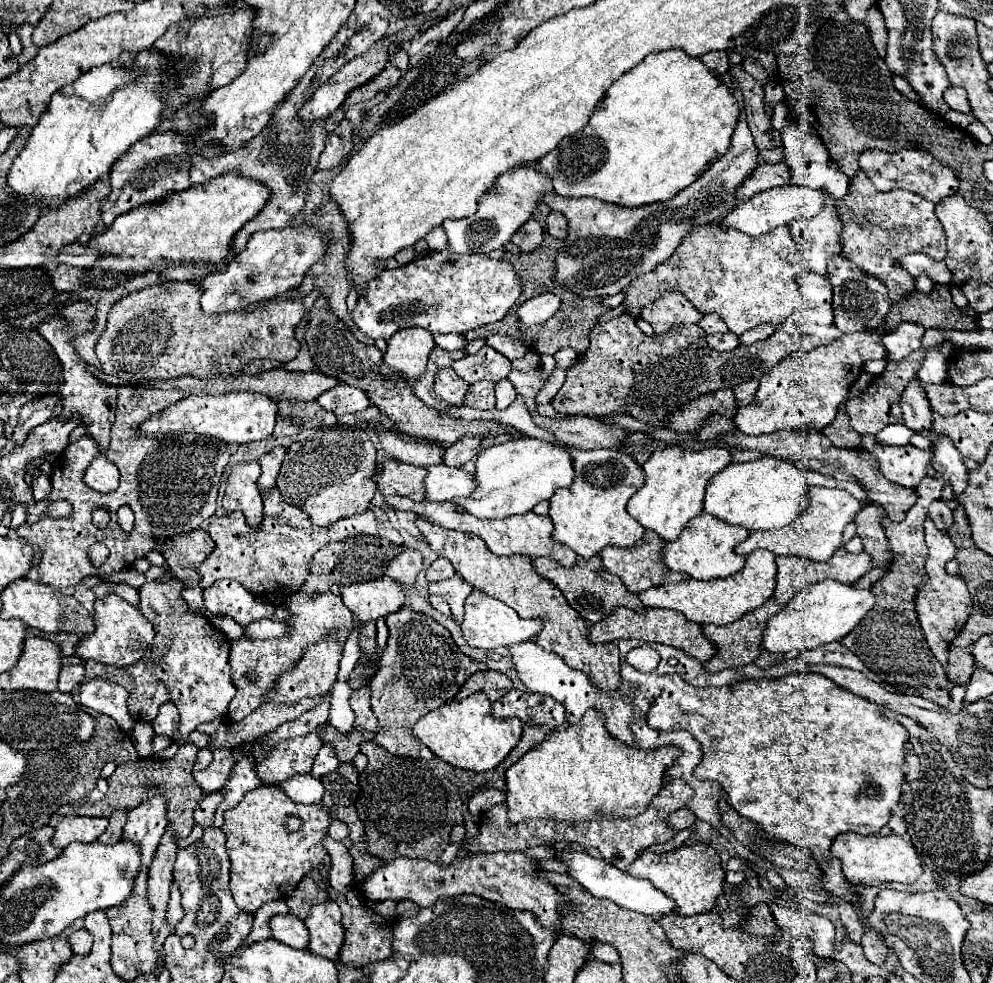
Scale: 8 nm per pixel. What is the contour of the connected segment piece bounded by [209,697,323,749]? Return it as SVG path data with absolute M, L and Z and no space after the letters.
M313 697L313 699L305 699L305 701L299 701L299 703L293 703L293 705L291 703L283 703L283 705L267 703L267 705L261 705L255 713L251 713L243 721L229 723L227 727L221 725L217 729L217 733L211 735L209 747L211 749L237 747L241 743L255 741L259 735L273 731L277 725L299 717L299 713L305 713L307 709L313 709L321 699L323 697Z

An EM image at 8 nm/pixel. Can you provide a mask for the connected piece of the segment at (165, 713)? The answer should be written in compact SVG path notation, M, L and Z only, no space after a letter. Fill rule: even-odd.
M167 701L165 705L161 705L159 715L155 717L155 721L151 725L157 735L173 737L175 733L179 733L179 711L177 711L175 703Z

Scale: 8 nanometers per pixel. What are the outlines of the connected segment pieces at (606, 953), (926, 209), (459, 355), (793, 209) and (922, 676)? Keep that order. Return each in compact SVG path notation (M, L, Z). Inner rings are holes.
M595 943L593 947L591 947L591 951L589 951L589 957L591 959L599 959L599 961L605 961L605 963L609 963L609 965L613 965L613 963L621 963L621 957L619 957L619 953L611 947L611 945L607 945L607 943Z
M857 175L849 183L849 195L835 199L841 221L841 255L867 275L883 281L891 301L901 301L915 291L917 279L899 263L899 257L923 253L935 261L945 257L945 233L935 215L935 205L909 191L879 193L865 175Z
M435 347L433 351L431 351L431 359L439 365L439 367L451 367L451 363L455 361L455 359L463 359L467 353L465 351L443 351L443 349L439 349L439 347Z
M783 185L783 187L773 187L769 191L763 191L747 201L743 201L735 211L731 211L721 225L731 227L731 229L739 229L747 235L765 235L771 229L779 227L779 225L789 225L795 219L811 219L815 217L815 213L819 213L819 209L823 209L823 191L817 189L803 189L799 185Z
M937 475L935 479L925 477L917 487L917 503L909 509L907 517L901 523L893 523L887 517L883 519L885 535L889 539L893 551L893 563L885 577L881 577L873 585L873 595L877 597L877 605L867 613L867 617L841 641L847 649L851 649L873 673L879 675L885 683L893 685L899 693L919 695L939 703L941 707L949 707L949 681L945 669L935 661L931 649L927 649L927 641L923 637L917 613L915 613L915 593L919 585L927 581L927 573L923 573L923 565L927 561L927 545L923 539L923 521L927 519L927 509L931 501L941 497L941 487L947 479Z

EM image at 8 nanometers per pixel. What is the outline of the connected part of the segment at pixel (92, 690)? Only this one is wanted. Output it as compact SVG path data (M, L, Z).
M95 677L83 683L79 689L79 699L83 707L89 707L93 711L113 717L123 731L131 731L135 723L127 713L127 705L125 705L127 697L129 693L121 685L101 679L101 677Z

